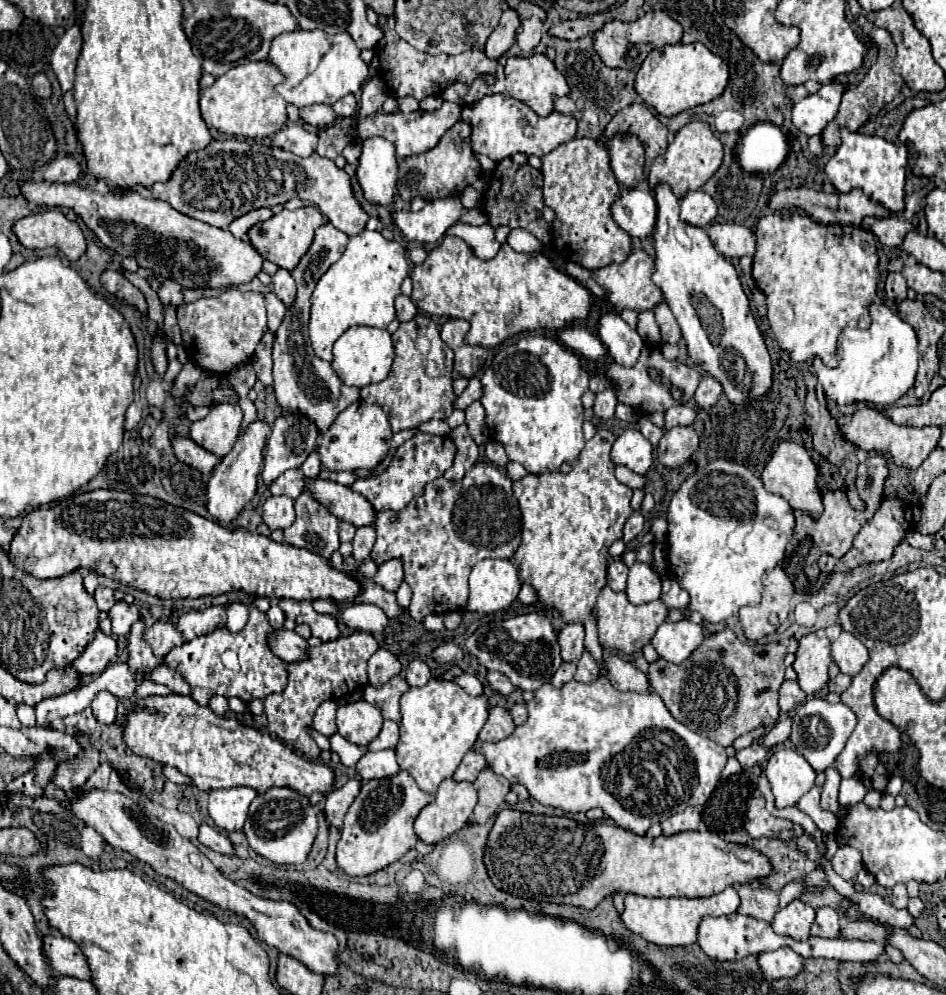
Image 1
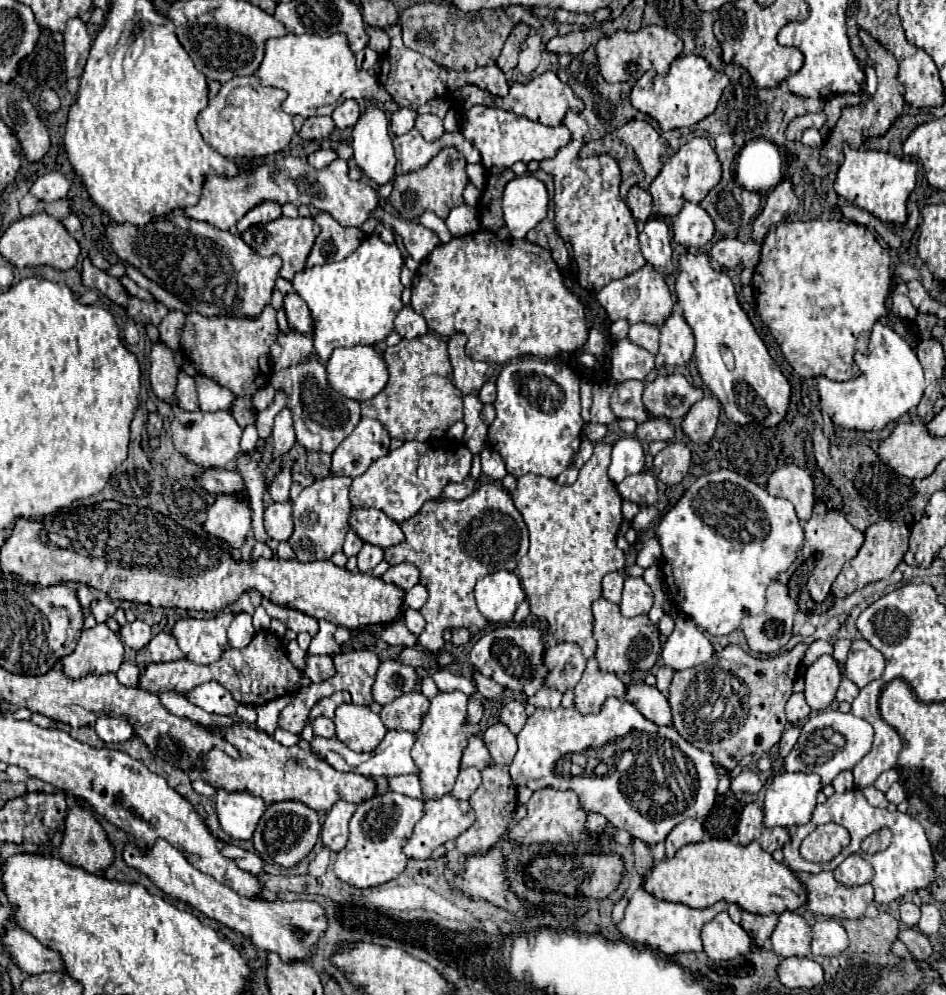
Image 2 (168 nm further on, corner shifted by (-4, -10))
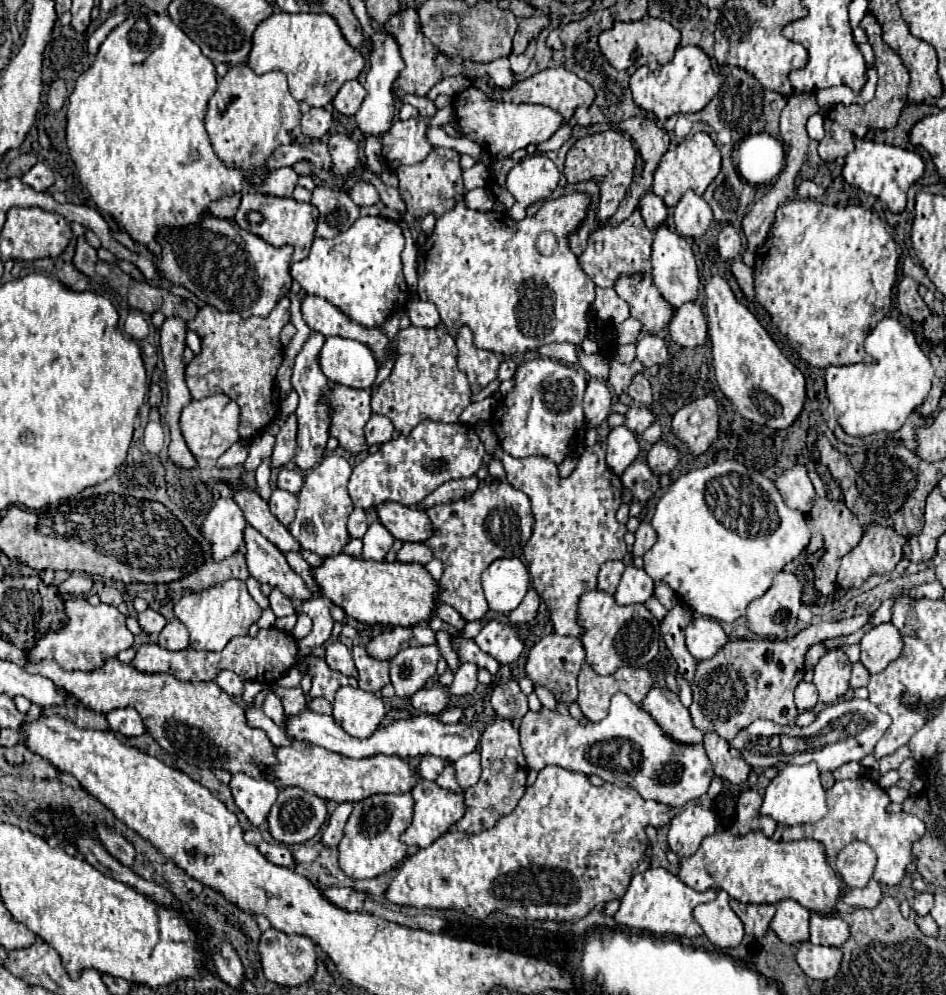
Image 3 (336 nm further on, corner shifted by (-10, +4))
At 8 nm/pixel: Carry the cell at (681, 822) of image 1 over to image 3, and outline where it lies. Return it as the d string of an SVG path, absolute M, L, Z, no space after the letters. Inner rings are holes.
M690 804L690 806L684 806L670 822L670 830L668 830L668 844L670 844L670 850L674 850L680 858L684 856L690 856L698 850L700 842L708 836L708 834L714 834L718 824L717 817L714 816L712 810L708 808L702 808L698 804Z

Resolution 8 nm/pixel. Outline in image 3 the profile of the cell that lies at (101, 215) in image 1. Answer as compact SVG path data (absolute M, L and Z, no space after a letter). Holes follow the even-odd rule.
M204 214L200 222L172 228L162 236L158 234L156 240L162 248L160 258L156 258L158 272L220 312L240 312L242 318L266 316L290 292L290 246L270 246L256 234L238 228L234 220Z

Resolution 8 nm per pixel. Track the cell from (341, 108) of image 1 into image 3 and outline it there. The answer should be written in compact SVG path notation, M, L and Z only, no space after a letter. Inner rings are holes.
M350 80L350 82L344 82L344 86L340 88L332 104L340 114L354 116L360 104L364 102L364 98L366 98L366 90L362 88L362 84L358 80Z

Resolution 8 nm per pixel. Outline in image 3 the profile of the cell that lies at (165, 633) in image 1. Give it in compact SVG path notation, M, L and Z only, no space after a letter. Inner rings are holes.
M176 618L170 620L164 630L160 632L160 642L162 648L166 650L184 650L188 648L188 630L186 626L182 626L182 622L178 622Z

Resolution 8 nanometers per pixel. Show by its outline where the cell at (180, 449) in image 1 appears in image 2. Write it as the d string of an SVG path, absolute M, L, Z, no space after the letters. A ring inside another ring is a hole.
M204 470L204 474L198 478L198 484L210 492L210 494L224 494L224 492L246 492L244 480L238 472L234 470Z

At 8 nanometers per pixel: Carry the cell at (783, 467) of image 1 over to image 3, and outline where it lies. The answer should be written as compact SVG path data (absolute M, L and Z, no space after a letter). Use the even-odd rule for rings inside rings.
M796 464L790 470L784 470L776 478L776 486L778 486L784 502L790 508L802 510L804 514L810 512L810 508L814 504L814 486L810 482L806 466Z

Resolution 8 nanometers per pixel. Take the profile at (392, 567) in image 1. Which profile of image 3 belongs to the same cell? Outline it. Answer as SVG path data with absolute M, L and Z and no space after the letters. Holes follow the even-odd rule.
M406 542L398 554L396 554L396 560L398 562L414 562L414 564L420 564L420 566L426 566L430 560L432 560L432 552L420 544L420 542Z

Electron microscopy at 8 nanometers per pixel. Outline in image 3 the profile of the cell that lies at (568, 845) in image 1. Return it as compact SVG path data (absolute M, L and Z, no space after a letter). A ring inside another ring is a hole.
M730 830L706 836L692 856L680 860L678 878L698 892L710 888L726 890L730 898L750 904L776 904L788 898L812 912L834 910L834 904L844 890L842 880L828 866L820 842L776 842L758 830L746 836L734 836Z

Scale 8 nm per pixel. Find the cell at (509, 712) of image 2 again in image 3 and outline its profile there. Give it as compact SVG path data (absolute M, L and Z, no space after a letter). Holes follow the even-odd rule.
M514 680L508 684L498 684L492 692L490 704L496 710L498 718L508 718L514 724L518 724L522 720L522 716L528 712L526 694L522 694L518 682L514 682Z

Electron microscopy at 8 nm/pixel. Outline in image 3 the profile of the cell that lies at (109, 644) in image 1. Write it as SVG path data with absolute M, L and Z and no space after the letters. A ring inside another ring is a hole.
M68 598L66 600L66 616L68 626L62 630L48 630L36 644L34 650L28 652L30 662L40 660L56 660L64 670L94 670L102 666L108 658L118 656L118 652L128 650L134 642L132 632L126 628L126 616L118 612L116 606L98 604L90 606L86 600Z

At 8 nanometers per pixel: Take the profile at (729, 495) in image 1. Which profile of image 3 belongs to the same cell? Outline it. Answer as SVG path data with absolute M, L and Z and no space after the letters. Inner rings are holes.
M736 460L714 462L680 476L658 502L652 526L658 532L658 542L644 554L646 574L654 582L666 582L692 612L720 622L734 622L744 616L746 606L762 596L772 578L810 542L804 514L786 506L772 480L750 472Z

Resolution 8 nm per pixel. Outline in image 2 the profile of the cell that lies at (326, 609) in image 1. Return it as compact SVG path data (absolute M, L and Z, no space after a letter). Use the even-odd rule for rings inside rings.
M318 620L318 634L312 638L308 652L310 654L318 654L318 656L332 656L340 652L340 646L334 642L334 632L336 626L328 620Z

